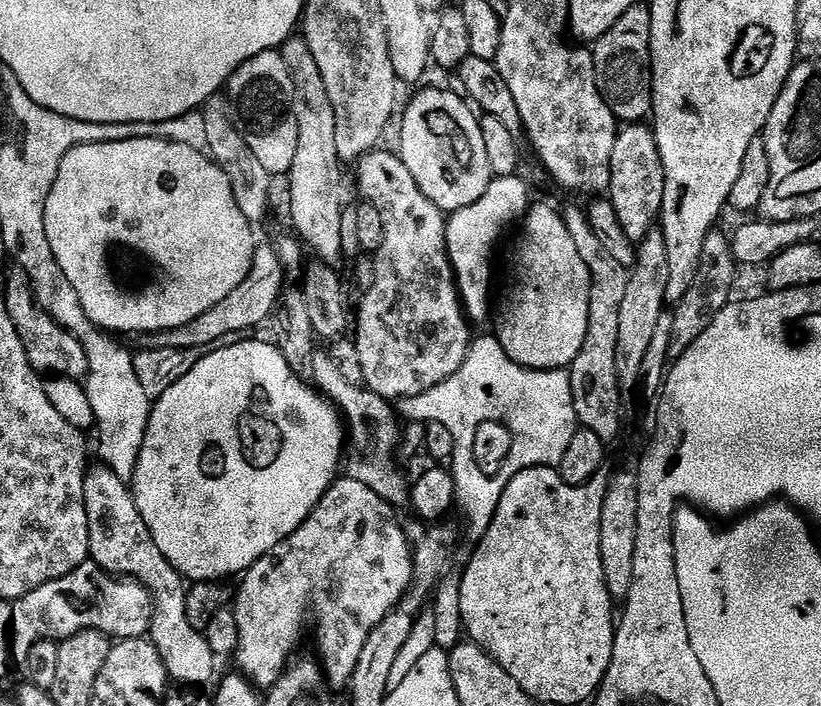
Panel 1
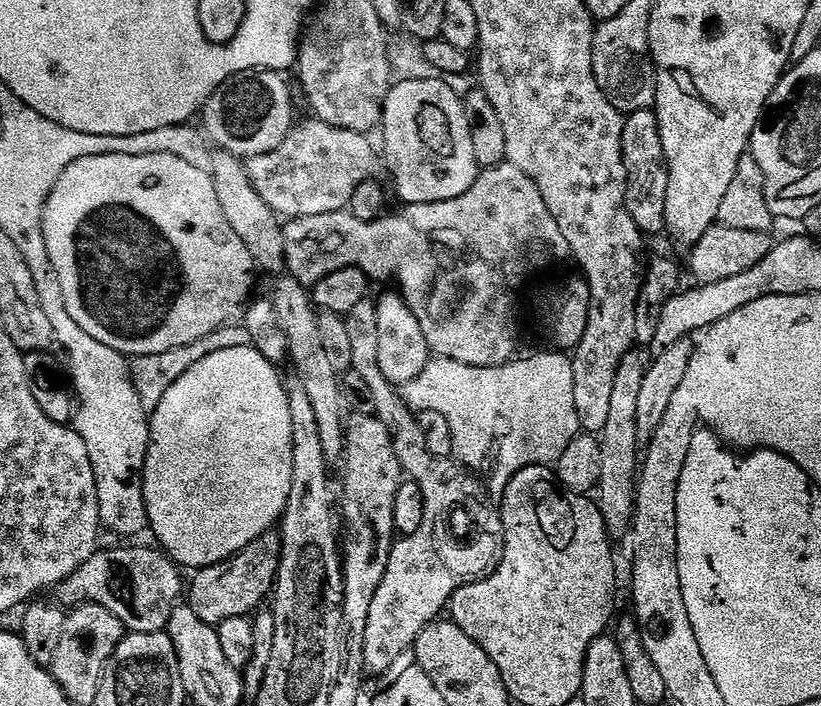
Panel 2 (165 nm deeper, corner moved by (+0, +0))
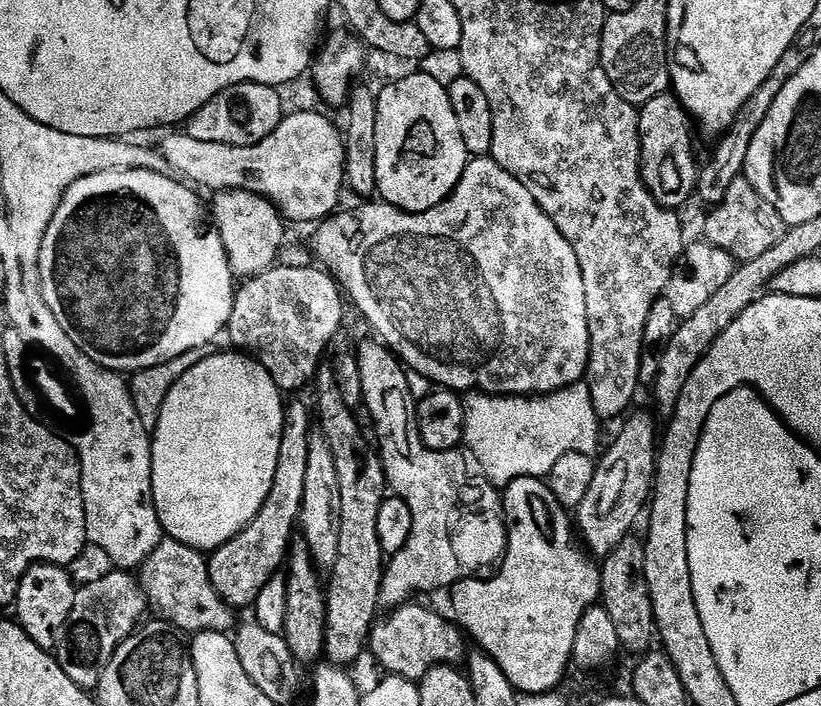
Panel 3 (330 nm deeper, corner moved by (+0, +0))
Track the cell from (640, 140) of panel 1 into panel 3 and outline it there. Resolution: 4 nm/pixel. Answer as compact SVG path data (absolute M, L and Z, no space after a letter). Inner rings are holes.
M661 94L639 105L636 129L640 132L640 178L654 202L669 210L680 210L688 199L693 199L696 191L698 163L696 164L696 152L692 149L691 127L693 128L690 117L675 95Z

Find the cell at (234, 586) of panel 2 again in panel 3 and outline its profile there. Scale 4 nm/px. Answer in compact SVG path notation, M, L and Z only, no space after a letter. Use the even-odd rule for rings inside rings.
M296 400L287 405L282 441L279 442L278 465L270 494L247 527L209 555L208 578L212 588L234 610L251 607L259 590L262 590L270 577L277 575L287 557L292 542L290 536L292 532L294 534L294 527L299 521L302 493L305 490L309 434L312 431L310 418L309 405L307 408L302 401Z

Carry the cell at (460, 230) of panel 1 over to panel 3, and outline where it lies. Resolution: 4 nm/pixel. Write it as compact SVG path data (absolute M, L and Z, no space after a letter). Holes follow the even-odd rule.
M491 158L469 159L466 170L458 182L458 186L438 206L425 212L404 212L393 204L383 202L364 202L361 208L352 208L349 212L337 211L327 220L315 225L316 233L312 236L310 252L325 269L336 275L335 283L346 293L347 299L356 303L356 308L368 319L375 335L411 371L422 374L433 385L455 390L460 394L468 394L475 390L489 396L542 396L568 388L572 384L581 383L588 371L588 355L590 354L590 330L586 318L586 294L582 290L582 270L578 266L578 258L562 238L558 226L534 202L534 196L516 176L511 176L502 166L498 166Z

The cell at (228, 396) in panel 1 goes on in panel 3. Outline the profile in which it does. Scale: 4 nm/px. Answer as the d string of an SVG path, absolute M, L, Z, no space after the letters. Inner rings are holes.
M221 351L215 356L206 358L202 362L198 362L198 366L194 366L190 370L186 370L186 374L182 374L182 378L172 387L166 402L162 406L154 435L151 437L152 504L160 519L160 527L171 539L195 548L201 554L211 554L224 543L235 538L262 508L263 502L270 494L271 484L274 482L274 474L278 465L279 442L282 441L283 422L286 413L285 401L280 401L282 392L276 388L275 382L271 380L266 369L247 354L229 351Z

